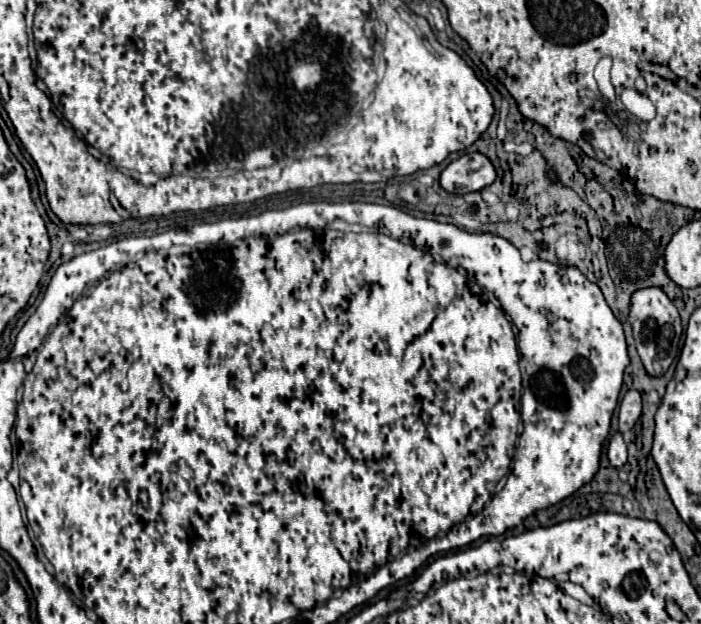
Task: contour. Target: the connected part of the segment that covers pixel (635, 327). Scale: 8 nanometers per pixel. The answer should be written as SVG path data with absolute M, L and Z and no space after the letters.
M638 289L632 293L630 301L630 323L636 339L636 349L638 355L650 375L662 375L668 371L672 365L674 357L678 355L678 341L682 337L682 325L680 325L680 315L668 295L662 289Z

